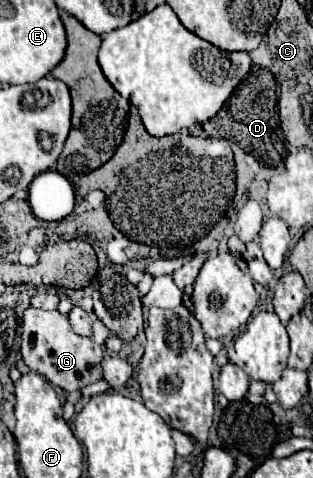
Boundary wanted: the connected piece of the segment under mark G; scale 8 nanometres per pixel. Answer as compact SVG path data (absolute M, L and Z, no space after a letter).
M35 307L25 311L21 325L21 355L29 369L37 371L49 383L65 391L79 391L81 387L99 381L103 375L103 349L89 337L75 335L67 323L67 317L59 311L43 311Z

